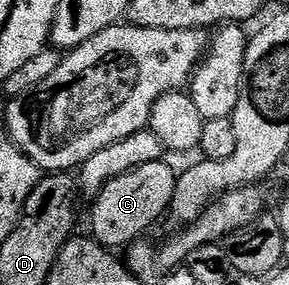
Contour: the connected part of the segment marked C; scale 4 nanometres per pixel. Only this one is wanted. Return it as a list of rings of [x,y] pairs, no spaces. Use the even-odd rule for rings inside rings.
[[[167,160],[150,162],[128,174],[117,176],[100,194],[94,195],[95,207],[91,210],[91,230],[94,241],[101,246],[130,247],[131,243],[142,239],[143,234],[162,214],[166,215],[171,209],[173,192],[175,191],[176,171],[171,171]]]

